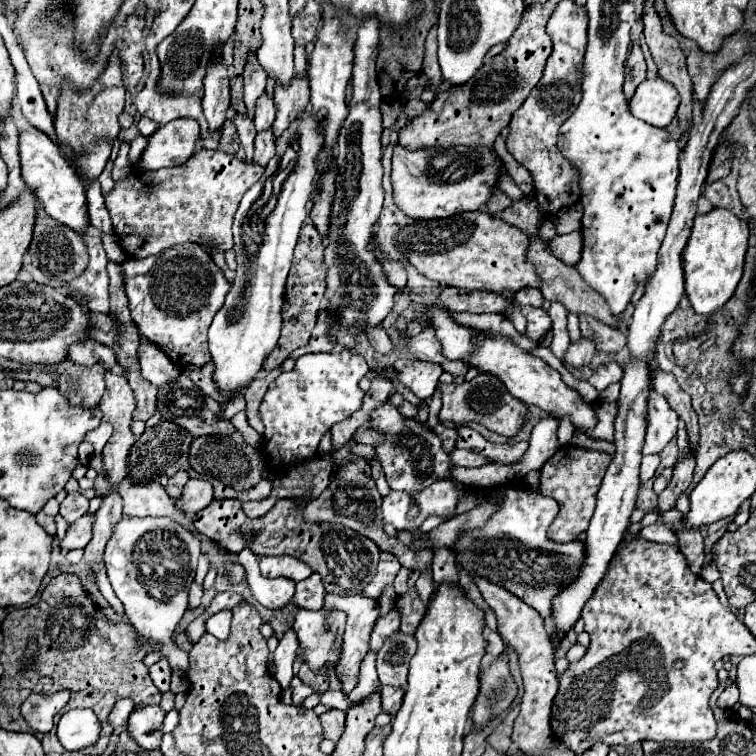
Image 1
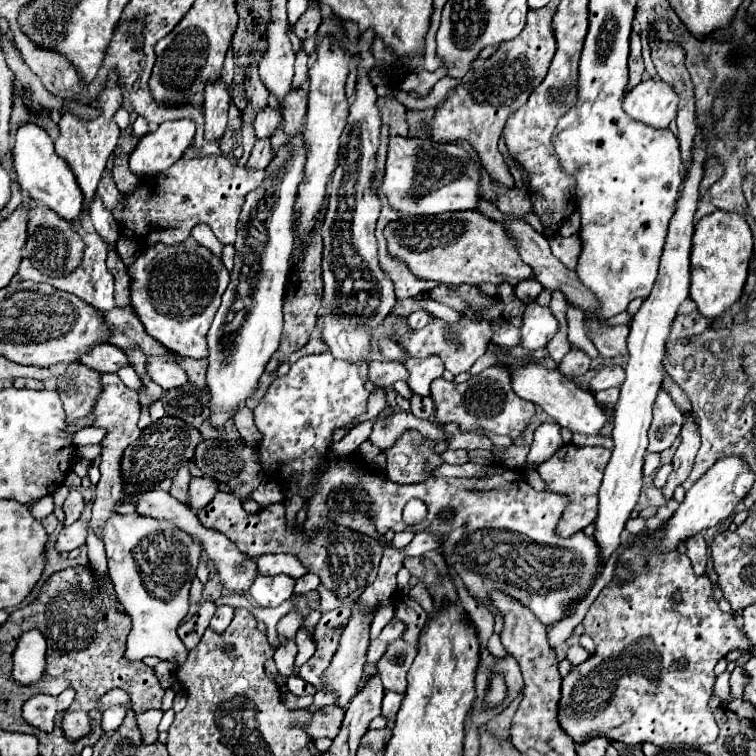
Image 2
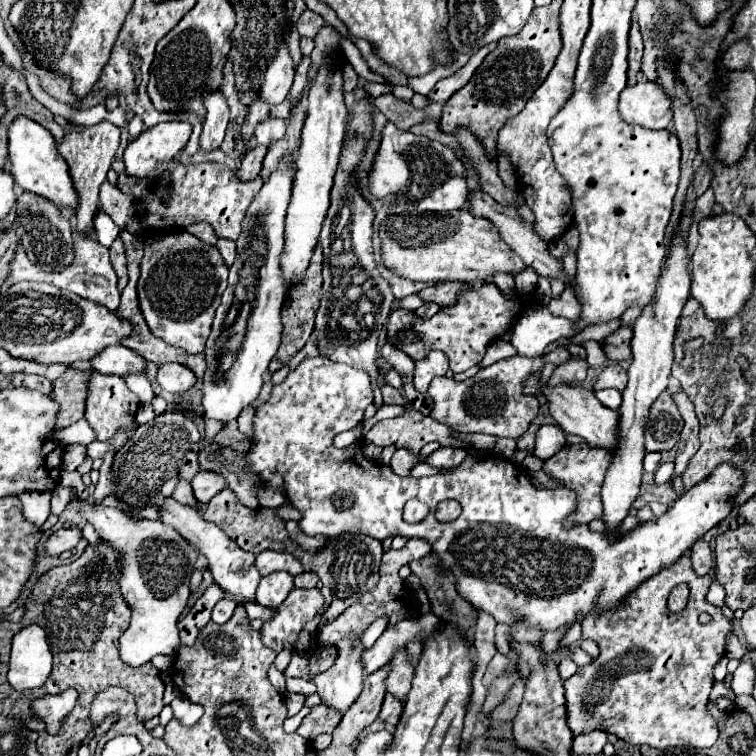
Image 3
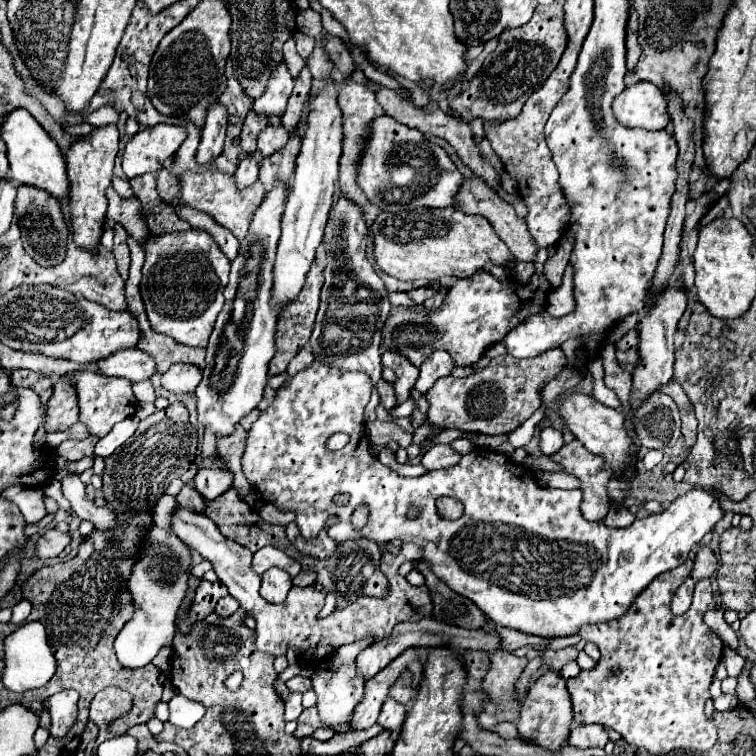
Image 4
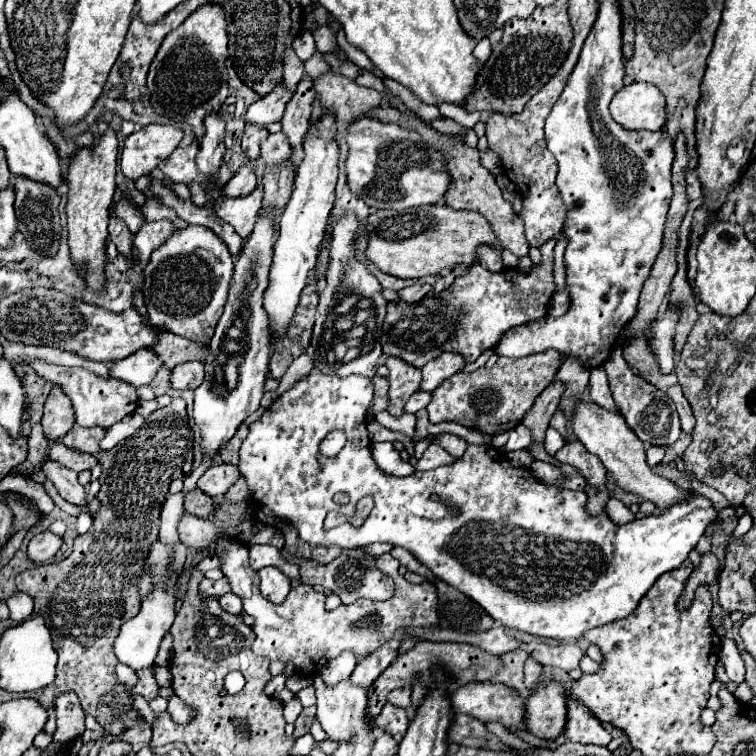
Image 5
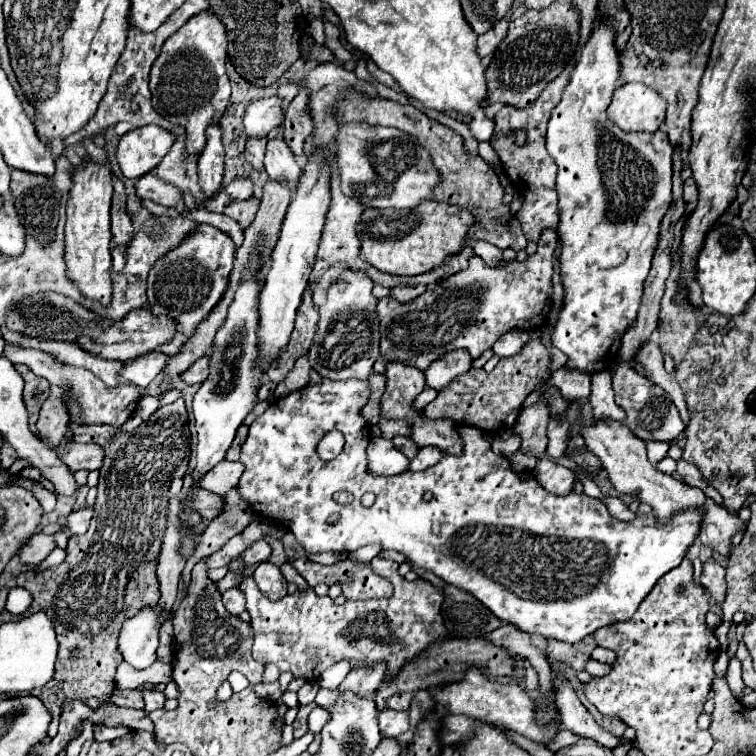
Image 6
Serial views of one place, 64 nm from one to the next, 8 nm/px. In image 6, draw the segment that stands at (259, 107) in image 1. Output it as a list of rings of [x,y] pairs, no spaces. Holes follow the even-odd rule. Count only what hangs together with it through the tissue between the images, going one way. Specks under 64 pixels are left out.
[[[276,136],[274,140],[268,140],[266,156],[264,156],[264,168],[266,168],[270,178],[286,180],[288,186],[292,186],[292,190],[296,190],[300,166],[296,162],[292,150],[288,148],[288,144],[280,136]]]

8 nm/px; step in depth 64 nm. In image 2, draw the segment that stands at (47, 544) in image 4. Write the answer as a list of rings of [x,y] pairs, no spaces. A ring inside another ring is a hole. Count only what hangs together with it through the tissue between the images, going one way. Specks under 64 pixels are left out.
[[[74,522],[70,526],[64,526],[58,542],[56,542],[56,550],[58,552],[70,552],[74,548],[80,548],[82,544],[86,544],[86,536],[88,536],[88,524],[86,522]]]

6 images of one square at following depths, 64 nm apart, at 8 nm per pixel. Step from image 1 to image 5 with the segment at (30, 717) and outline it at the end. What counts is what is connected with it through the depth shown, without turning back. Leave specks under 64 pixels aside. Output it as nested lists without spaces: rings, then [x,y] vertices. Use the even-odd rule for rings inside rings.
[[[64,692],[54,700],[56,708],[56,732],[54,742],[70,742],[84,732],[86,714],[80,710],[78,696],[74,692]]]

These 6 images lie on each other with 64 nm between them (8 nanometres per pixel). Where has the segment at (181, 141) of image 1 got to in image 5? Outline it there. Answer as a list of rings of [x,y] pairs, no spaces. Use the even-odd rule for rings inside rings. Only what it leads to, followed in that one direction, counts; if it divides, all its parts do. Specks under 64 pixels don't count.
[[[150,124],[130,134],[120,158],[124,176],[136,180],[144,174],[150,174],[158,166],[158,162],[164,162],[164,158],[174,152],[182,136],[184,132],[180,128],[164,124]]]

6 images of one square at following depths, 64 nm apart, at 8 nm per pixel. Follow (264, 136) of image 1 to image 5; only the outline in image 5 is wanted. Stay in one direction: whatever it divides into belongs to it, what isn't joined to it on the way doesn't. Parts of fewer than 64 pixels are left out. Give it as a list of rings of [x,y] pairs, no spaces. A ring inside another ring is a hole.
[[[246,162],[244,166],[238,168],[238,172],[232,176],[232,180],[226,184],[224,194],[228,196],[244,196],[250,194],[252,188],[256,188],[256,174],[254,174],[254,164]]]

